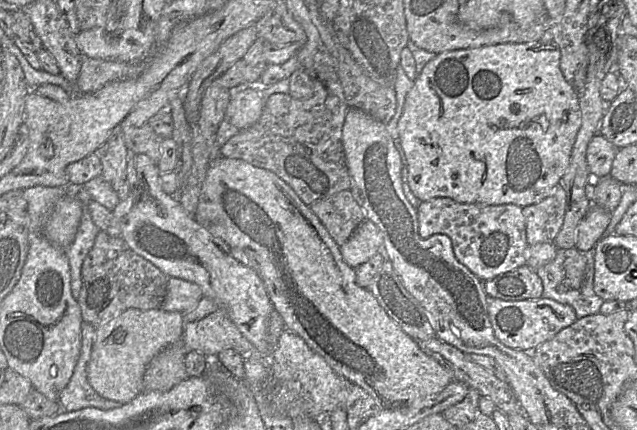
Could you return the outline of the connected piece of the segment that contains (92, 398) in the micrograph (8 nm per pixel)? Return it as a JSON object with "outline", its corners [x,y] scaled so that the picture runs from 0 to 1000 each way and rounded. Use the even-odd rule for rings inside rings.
{"outline":[[[140,751],[129,753],[126,823],[110,886],[91,926],[96,956],[111,958],[137,947],[173,953],[193,942],[157,921],[138,886],[137,853],[151,784],[151,760]]]}

